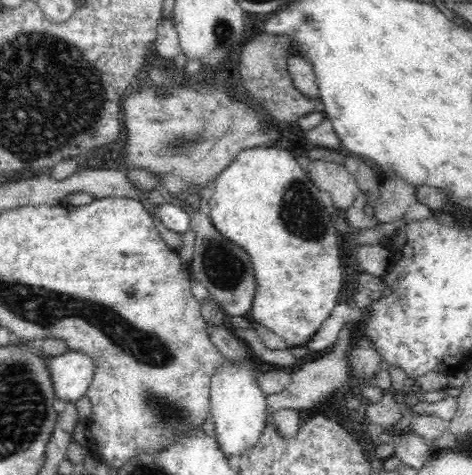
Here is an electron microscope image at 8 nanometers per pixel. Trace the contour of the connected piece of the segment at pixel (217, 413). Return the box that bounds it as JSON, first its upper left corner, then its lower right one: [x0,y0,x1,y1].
[209,354,267,458]

